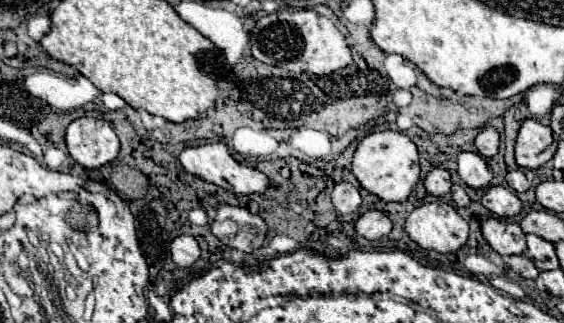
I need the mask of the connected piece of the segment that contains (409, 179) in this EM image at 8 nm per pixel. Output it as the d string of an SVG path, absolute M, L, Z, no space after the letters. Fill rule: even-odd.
M374 130L360 140L352 160L352 174L370 194L386 202L404 202L420 178L418 148L400 130Z

